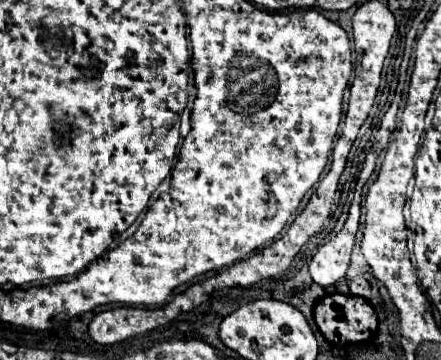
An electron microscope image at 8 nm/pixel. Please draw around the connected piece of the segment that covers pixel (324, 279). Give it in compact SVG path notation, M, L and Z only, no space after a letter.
M349 215L341 233L333 241L319 247L319 251L315 253L315 257L309 263L311 279L317 285L329 287L345 277L347 267L349 267L351 249L355 243L357 227L359 227L359 215Z

